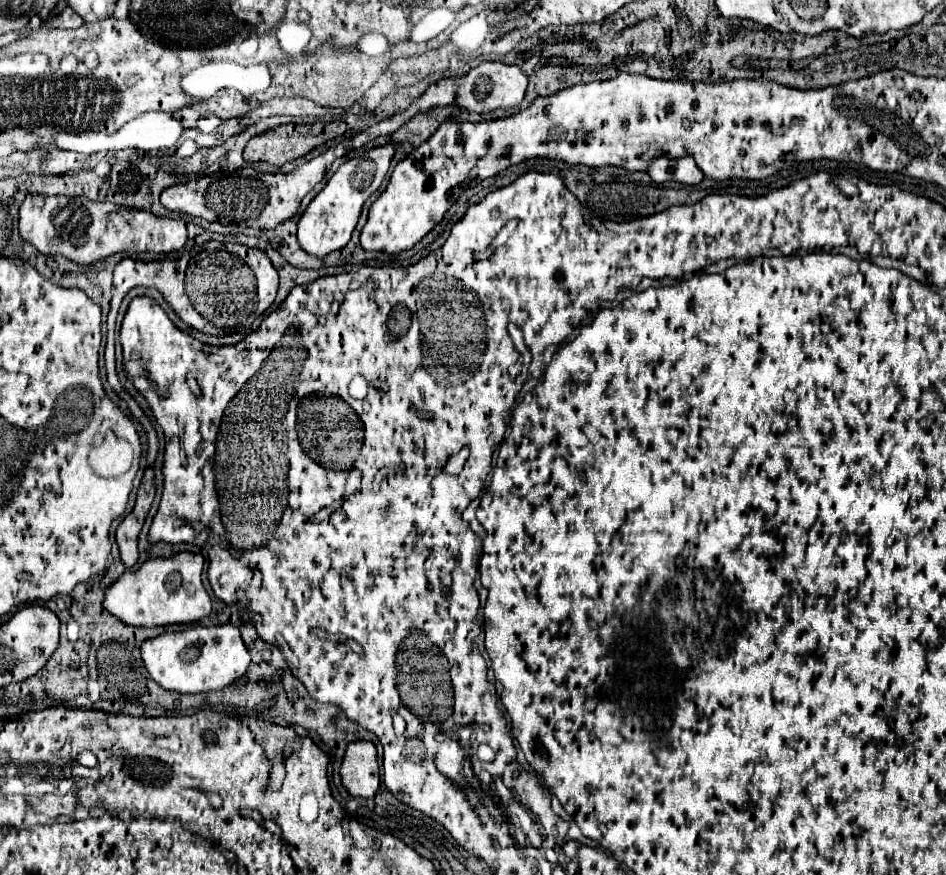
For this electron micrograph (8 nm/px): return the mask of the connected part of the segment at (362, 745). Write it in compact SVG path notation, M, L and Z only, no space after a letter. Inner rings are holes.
M353 741L347 745L341 763L341 781L353 797L375 797L379 789L377 749L371 741Z

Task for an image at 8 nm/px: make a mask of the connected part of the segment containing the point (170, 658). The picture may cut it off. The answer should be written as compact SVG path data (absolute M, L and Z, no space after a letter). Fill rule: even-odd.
M233 625L191 627L177 633L163 633L141 643L141 657L147 673L157 685L185 695L229 687L251 663L251 655L241 639L241 633Z

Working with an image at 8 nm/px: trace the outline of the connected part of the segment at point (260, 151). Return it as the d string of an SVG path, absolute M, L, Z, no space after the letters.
M343 121L313 123L313 125L309 125L309 123L307 123L307 125L293 125L293 123L289 123L289 125L279 125L279 127L275 127L275 129L271 129L271 131L263 133L263 135L253 137L253 139L247 143L245 151L243 151L243 159L245 159L245 161L253 161L253 163L265 161L265 163L271 163L271 165L281 167L281 165L285 165L285 163L289 163L289 161L293 161L293 159L299 159L299 157L307 155L311 149L315 149L315 147L319 147L319 145L325 145L325 143L329 143L329 141L341 137L341 135L345 133L345 129L347 129L347 125L345 125Z

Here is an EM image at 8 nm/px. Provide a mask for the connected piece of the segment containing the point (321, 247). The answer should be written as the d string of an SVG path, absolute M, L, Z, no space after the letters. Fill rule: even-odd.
M393 145L375 147L375 149L365 151L359 157L345 161L335 171L335 175L317 193L317 197L305 207L305 211L299 219L297 239L299 239L299 245L303 251L307 251L309 255L315 255L315 257L325 257L337 249L343 249L349 243L351 233L361 215L363 203L367 201L369 195L373 195L379 189L381 181L385 179L393 153L395 153Z

